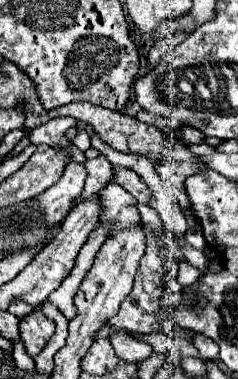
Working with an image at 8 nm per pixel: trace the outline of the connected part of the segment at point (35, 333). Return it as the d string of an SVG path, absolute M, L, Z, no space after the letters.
M33 307L33 311L19 319L19 337L31 357L43 351L49 337L55 333L55 323L47 319L41 307Z

